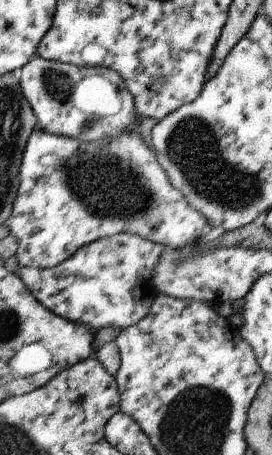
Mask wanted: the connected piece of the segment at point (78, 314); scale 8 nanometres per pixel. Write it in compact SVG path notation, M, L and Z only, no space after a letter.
M119 233L103 237L82 246L70 259L59 266L40 269L32 266L20 266L17 273L28 284L28 287L56 313L79 324L88 324L94 331L102 327L118 327L125 330L147 317L155 299L160 293L153 282L153 274L166 252L164 244L157 244L131 233Z

